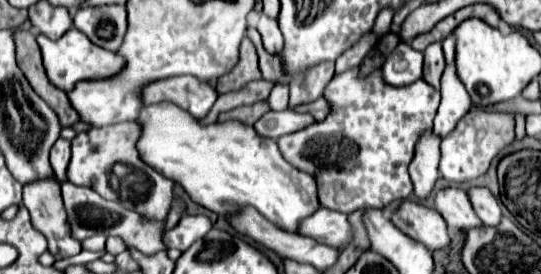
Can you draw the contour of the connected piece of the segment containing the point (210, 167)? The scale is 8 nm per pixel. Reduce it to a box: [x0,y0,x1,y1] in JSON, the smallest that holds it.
[137,104,319,232]

